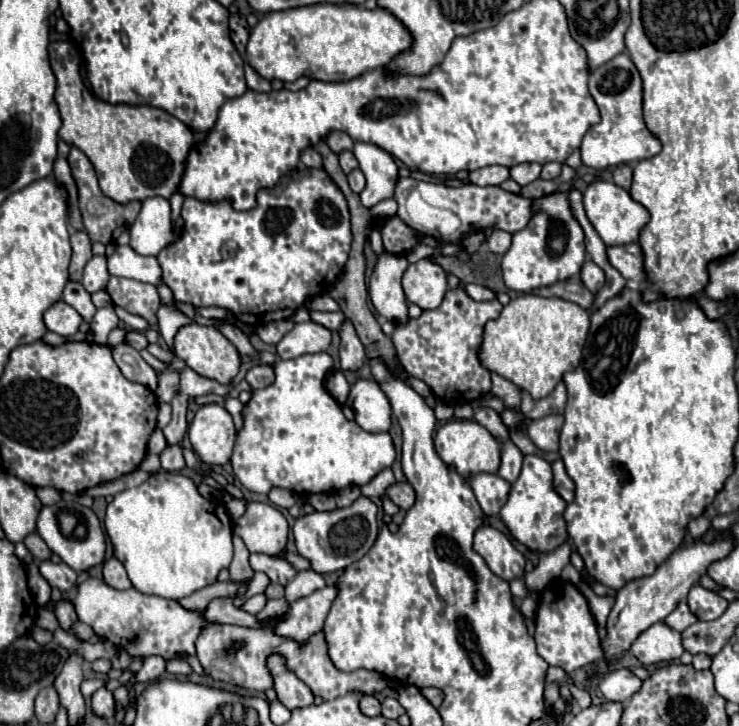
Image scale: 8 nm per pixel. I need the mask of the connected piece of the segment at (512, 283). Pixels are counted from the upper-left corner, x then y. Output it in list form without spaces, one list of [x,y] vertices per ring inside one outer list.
[[[553,192],[537,198],[531,208],[533,216],[529,224],[513,234],[511,248],[501,262],[505,286],[517,292],[531,292],[533,288],[567,280],[577,274],[585,262],[585,234],[573,216],[569,196],[565,192]]]

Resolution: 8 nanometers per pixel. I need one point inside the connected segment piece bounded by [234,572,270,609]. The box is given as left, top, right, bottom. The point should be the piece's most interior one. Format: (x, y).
(260, 581)

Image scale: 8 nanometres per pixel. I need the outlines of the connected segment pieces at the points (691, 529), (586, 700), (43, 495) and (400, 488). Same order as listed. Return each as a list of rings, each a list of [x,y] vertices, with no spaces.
[[[701,515],[691,520],[687,530],[693,539],[698,539],[703,534],[705,534],[710,527],[711,527],[710,519],[705,515]]]
[[[574,685],[570,686],[570,692],[573,697],[573,701],[578,709],[587,708],[591,706],[592,700],[590,695],[581,689],[578,689]]]
[[[39,488],[37,490],[37,496],[39,496],[39,500],[43,502],[43,504],[57,504],[59,500],[61,500],[61,492],[59,490],[55,490],[55,488]]]
[[[397,482],[395,486],[391,486],[387,490],[387,496],[403,510],[409,510],[413,504],[415,504],[415,490],[411,490],[411,484],[407,482]]]

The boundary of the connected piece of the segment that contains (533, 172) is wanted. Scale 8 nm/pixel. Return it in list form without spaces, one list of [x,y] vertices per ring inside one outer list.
[[[517,164],[511,168],[511,178],[519,186],[527,186],[533,180],[537,180],[541,174],[541,164]]]

